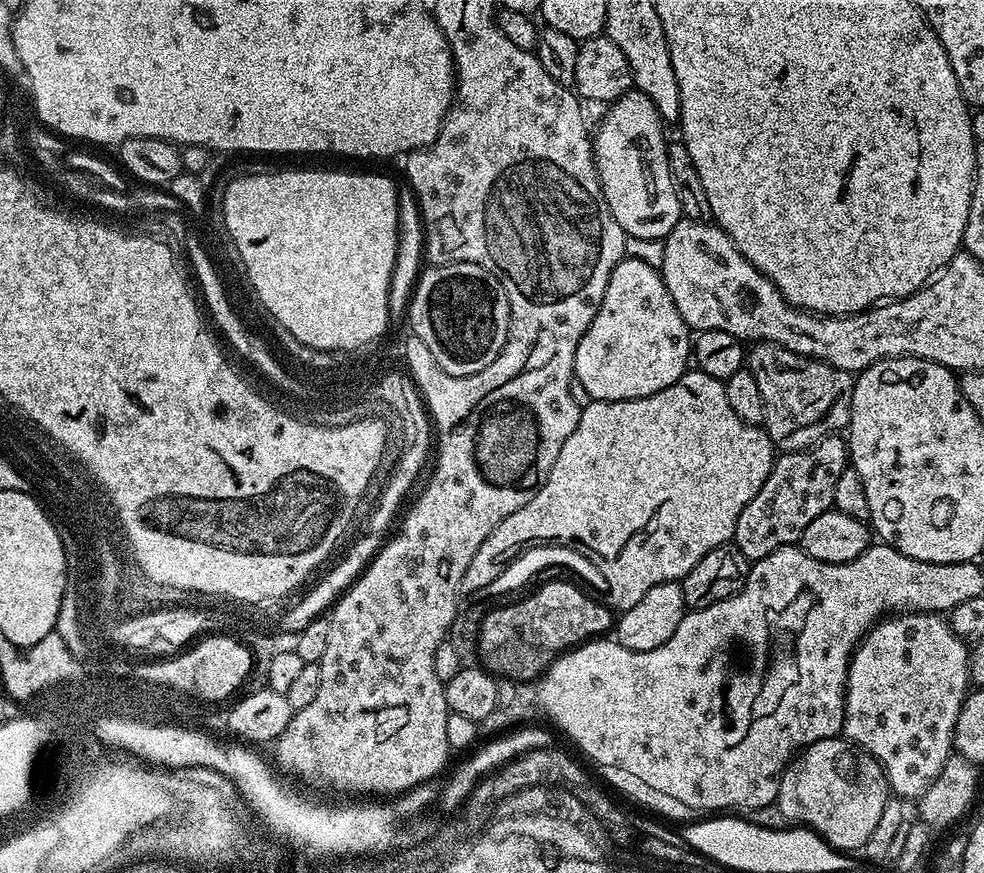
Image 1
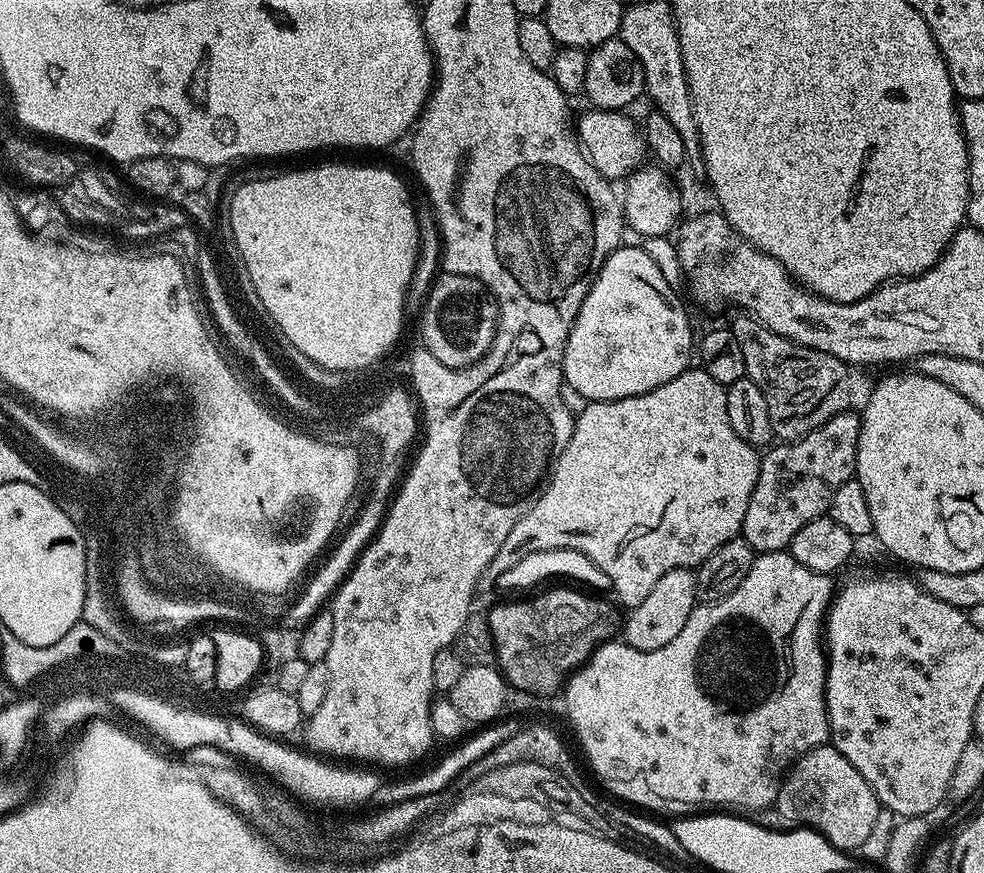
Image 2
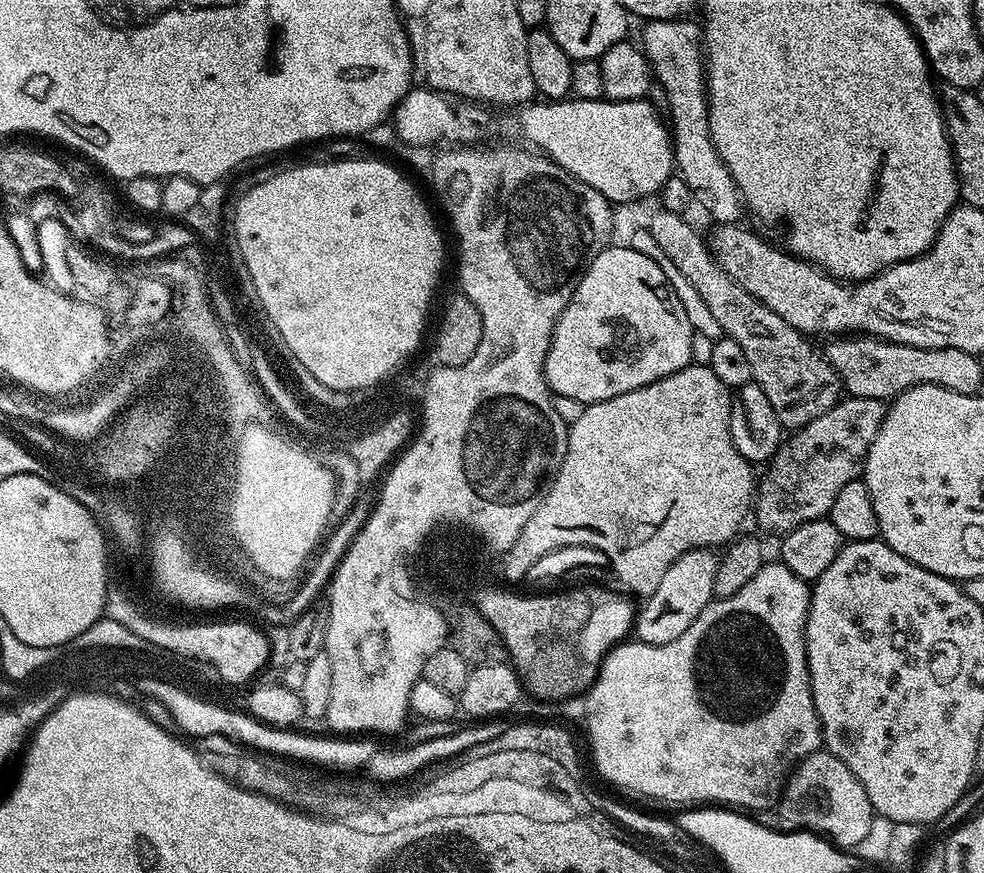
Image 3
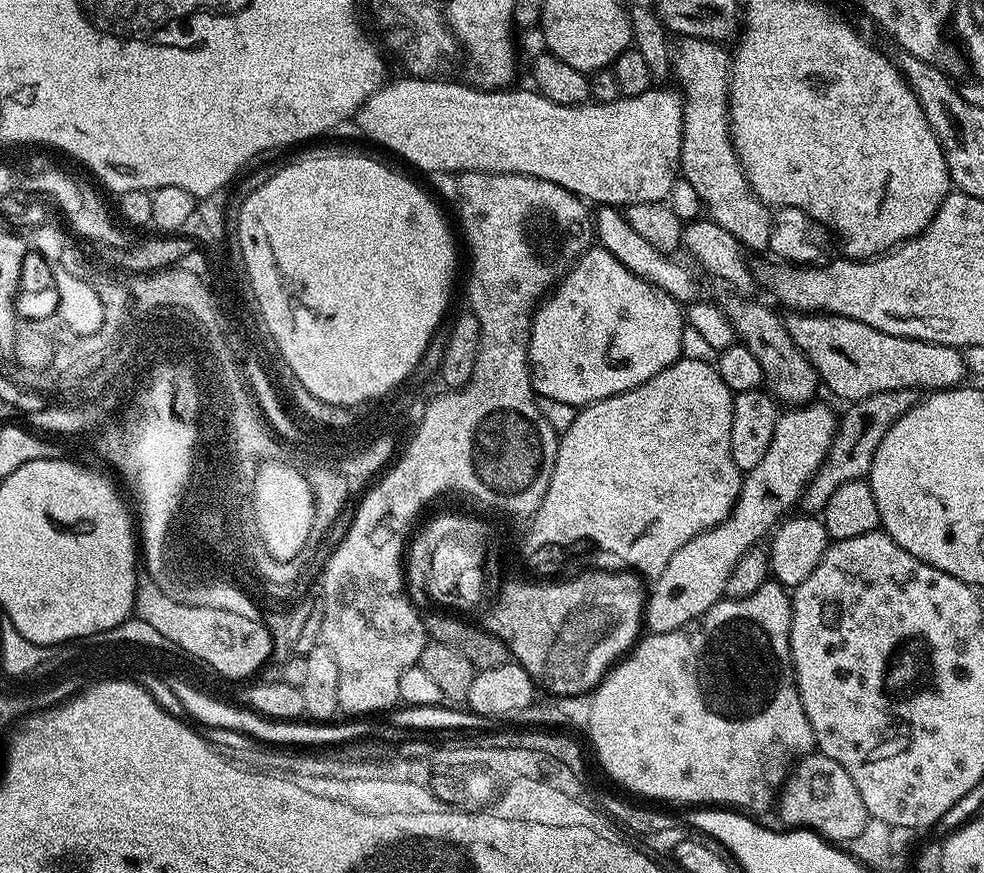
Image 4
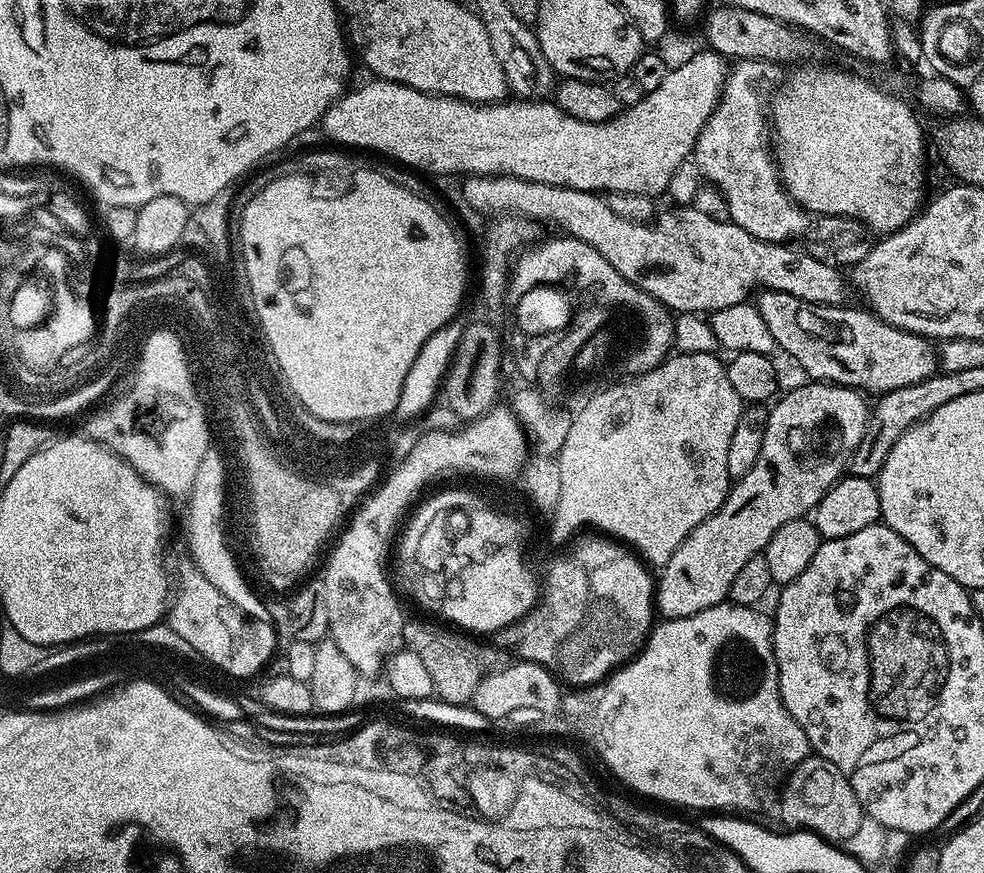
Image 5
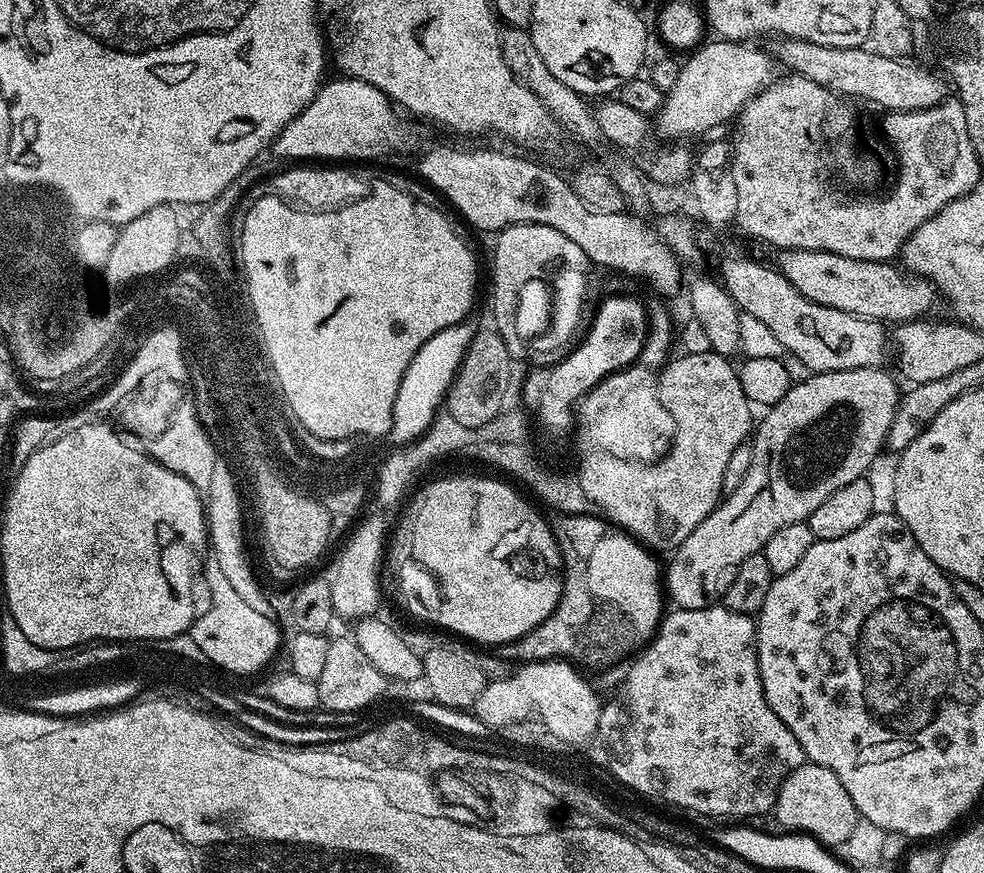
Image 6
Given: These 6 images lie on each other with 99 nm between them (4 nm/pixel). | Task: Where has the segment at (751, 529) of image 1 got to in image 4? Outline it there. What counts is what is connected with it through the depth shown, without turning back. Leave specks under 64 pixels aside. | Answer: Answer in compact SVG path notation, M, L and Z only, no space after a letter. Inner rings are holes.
M917 389L886 390L882 394L874 394L870 398L849 403L848 408L839 417L836 426L836 437L822 462L822 466L812 475L808 488L800 498L799 507L808 514L823 513L826 502L842 482L862 480L872 469L872 459L882 442L886 438L886 430L894 426L894 422L908 408L913 408L918 399Z

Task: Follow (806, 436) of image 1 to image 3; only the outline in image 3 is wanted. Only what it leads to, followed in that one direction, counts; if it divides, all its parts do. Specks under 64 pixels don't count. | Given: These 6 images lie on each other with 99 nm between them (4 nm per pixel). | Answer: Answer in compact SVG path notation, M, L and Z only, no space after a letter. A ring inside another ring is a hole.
M661 207L659 211L646 220L646 227L662 251L677 266L678 271L694 286L695 290L698 290L699 297L706 302L708 309L715 315L723 335L729 336L734 342L738 342L738 346L742 346L742 351L746 353L746 358L750 362L753 381L758 386L762 386L766 398L770 398L770 406L774 406L774 414L778 414L781 425L785 429L795 430L803 428L814 418L826 414L826 410L833 408L836 401L841 399L842 385L838 374L826 359L825 353L821 349L819 352L812 345L815 343L805 333L790 326L790 322L786 322L786 318L778 318L778 314L774 314L774 310L770 310L770 306L758 302L758 298L754 298L754 294L742 290L742 286L738 286L738 282L734 282L734 278L730 278L730 274L726 274L726 270L722 270L720 263L712 257L712 253L708 251L705 237L703 235L700 237L692 229L691 222L683 220L685 217L681 213L672 212L666 207Z

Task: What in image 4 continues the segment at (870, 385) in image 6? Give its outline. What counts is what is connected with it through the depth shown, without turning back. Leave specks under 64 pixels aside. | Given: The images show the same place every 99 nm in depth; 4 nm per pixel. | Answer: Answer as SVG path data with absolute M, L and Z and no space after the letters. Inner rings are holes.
M809 402L792 406L779 413L774 426L774 442L770 442L766 458L762 458L762 462L758 462L758 466L754 466L754 470L750 470L743 477L732 513L718 526L690 538L690 542L686 542L686 546L682 546L682 550L678 550L678 554L674 554L674 558L666 562L666 570L662 570L662 574L651 581L652 588L650 584L643 618L649 633L678 630L692 620L699 620L702 614L706 614L706 610L713 608L724 596L726 582L730 579L734 566L738 566L738 558L742 558L742 554L746 554L751 548L757 547L761 543L760 539L764 535L765 539L780 521L799 505L801 496L812 480L812 475L822 466L836 437L837 413L832 413L830 405L820 403Z

